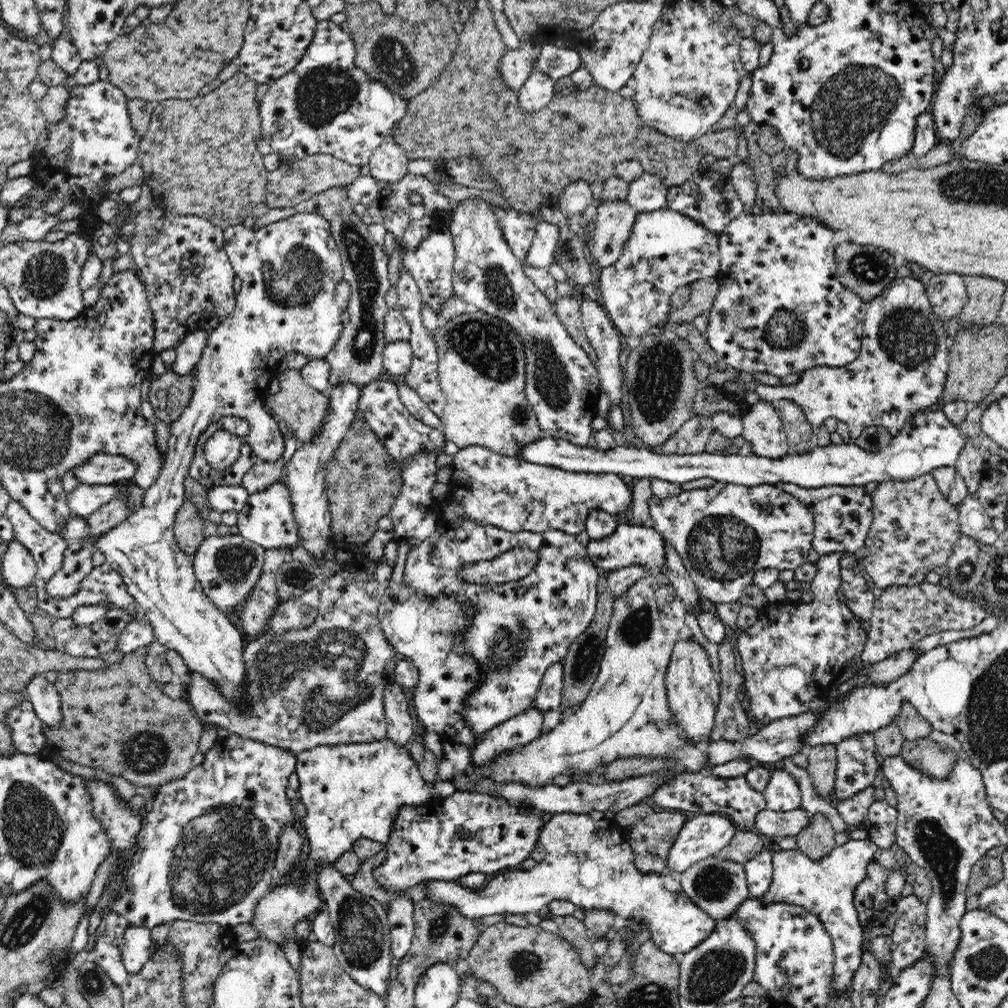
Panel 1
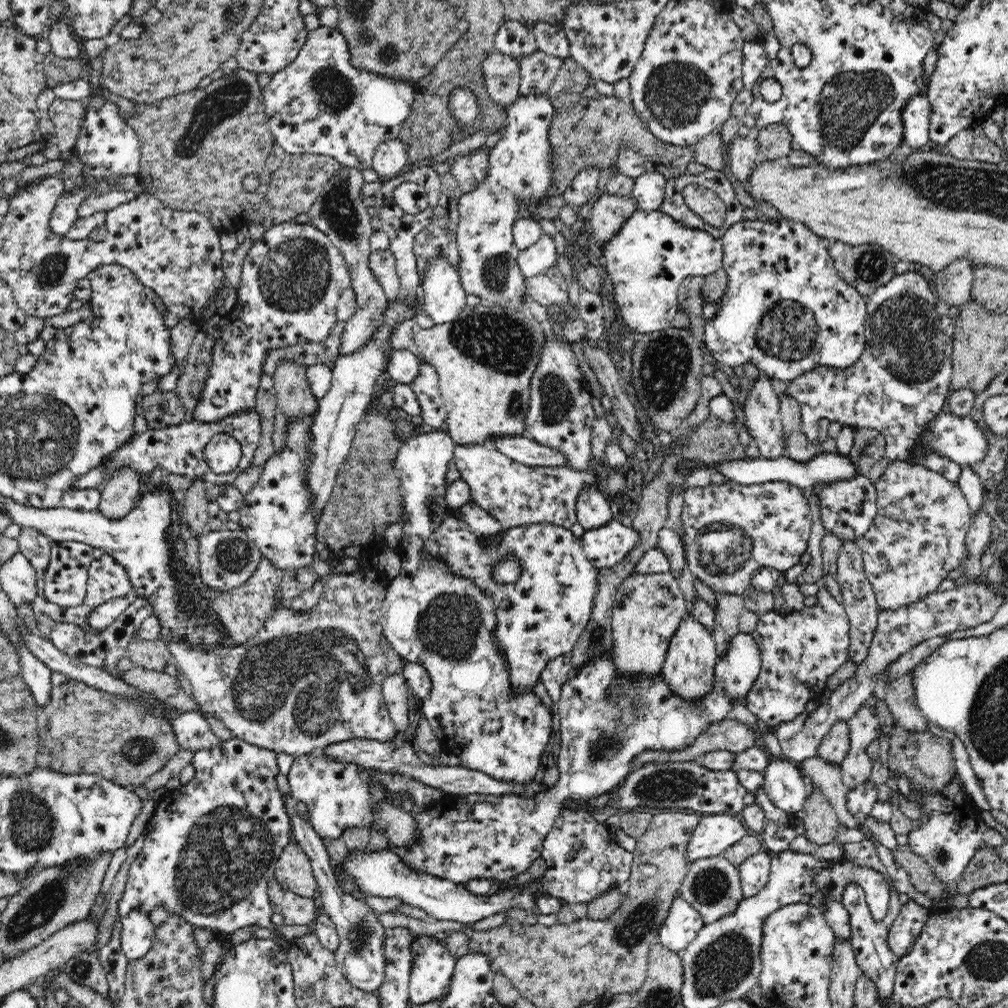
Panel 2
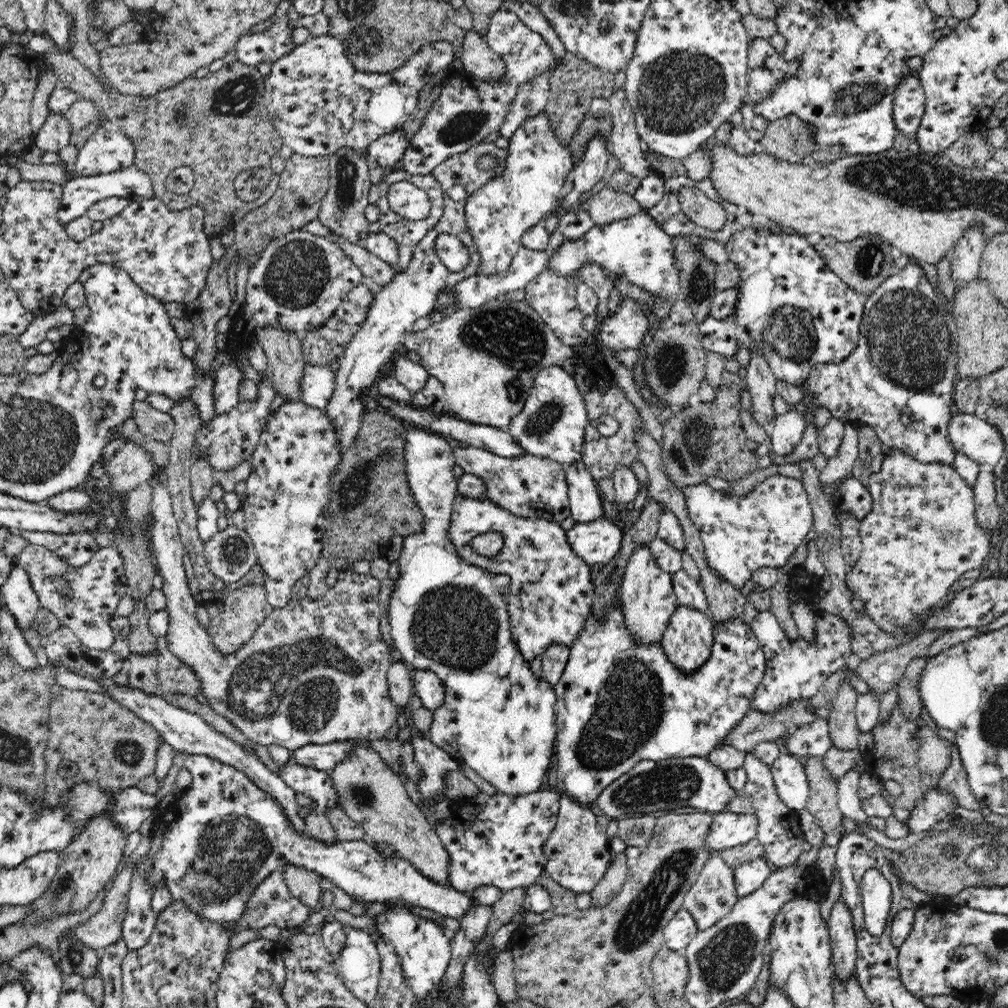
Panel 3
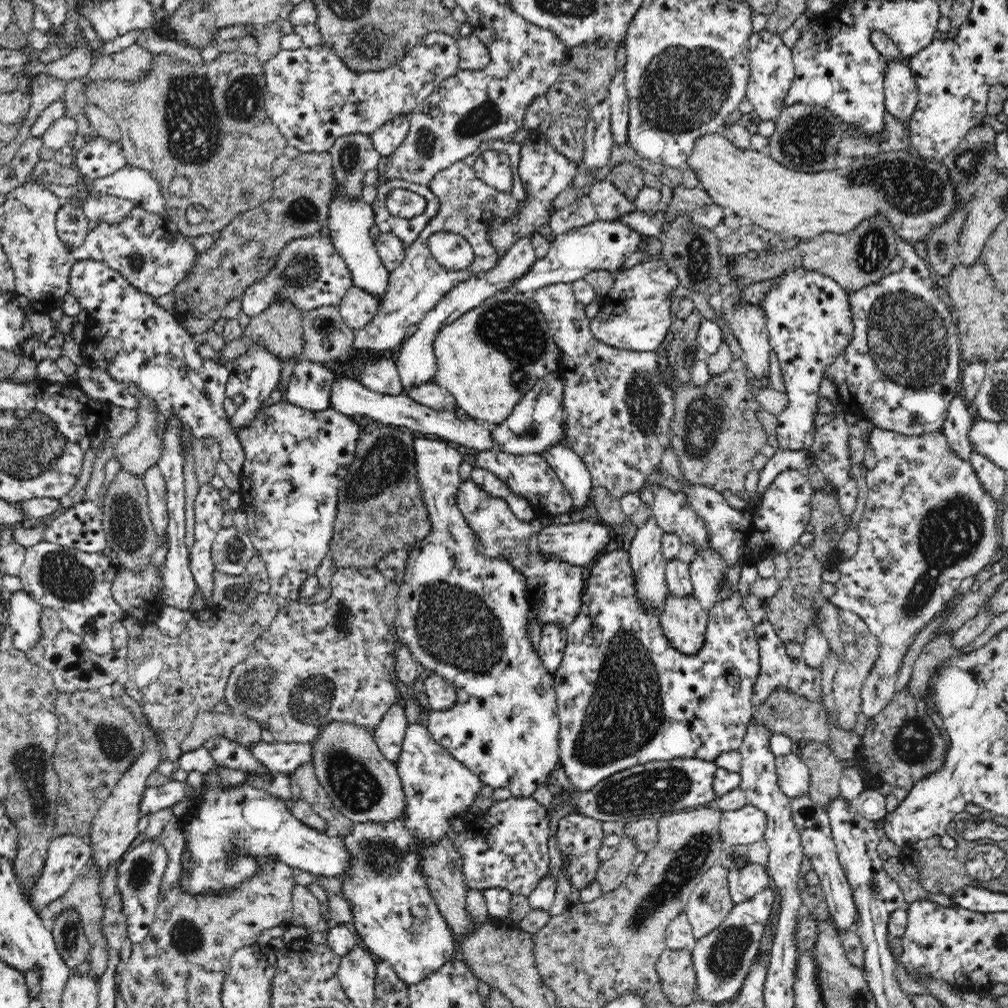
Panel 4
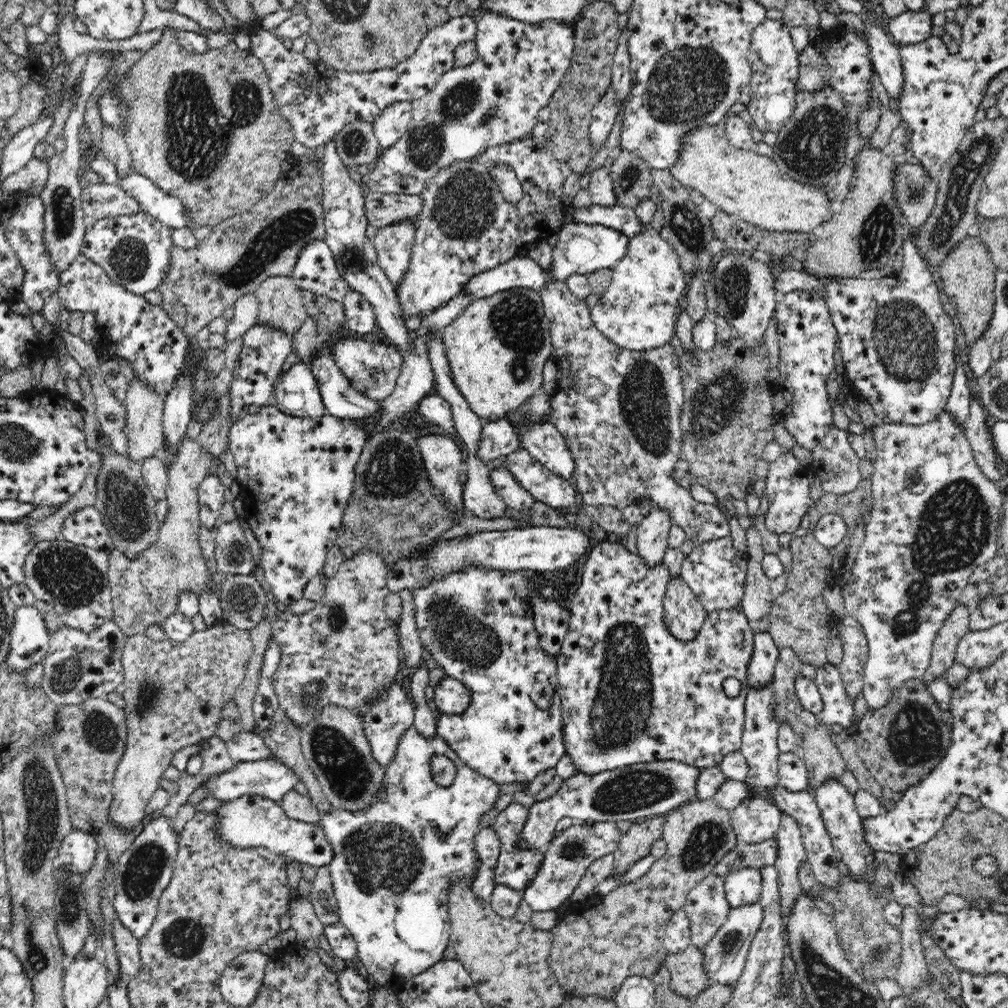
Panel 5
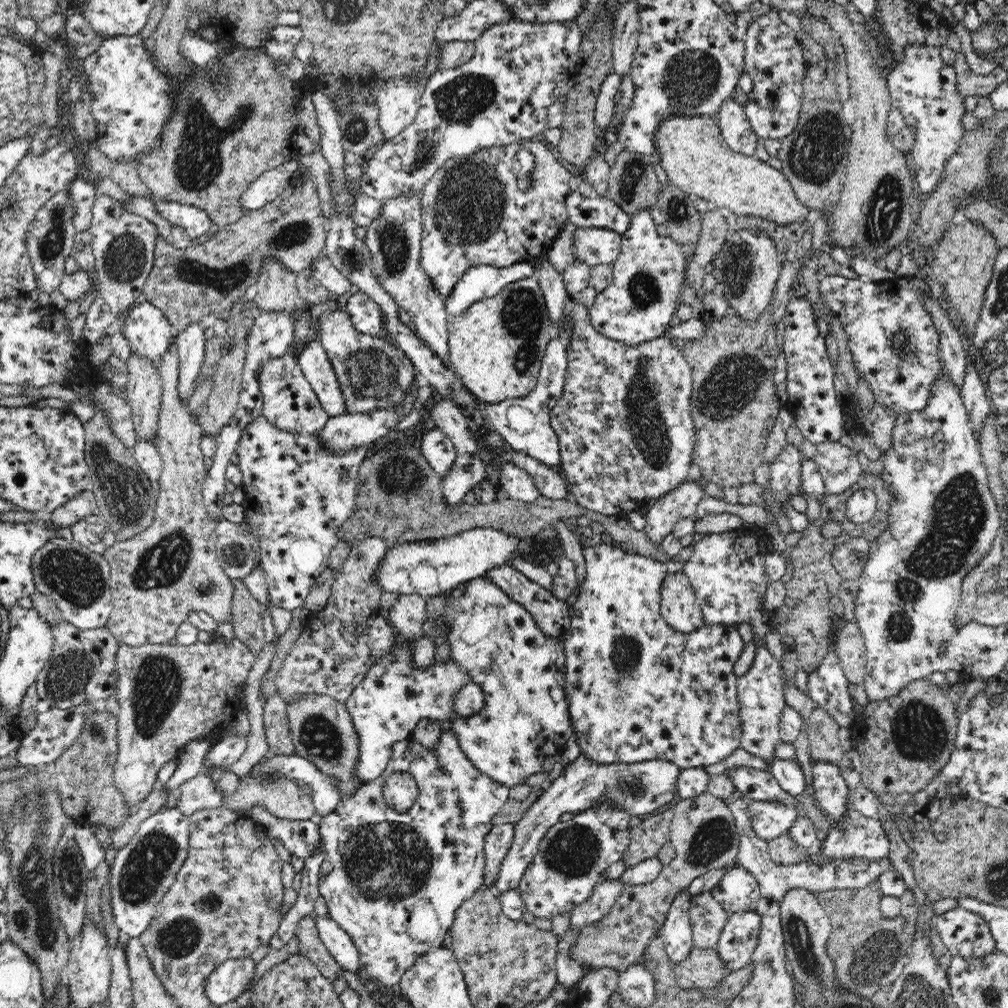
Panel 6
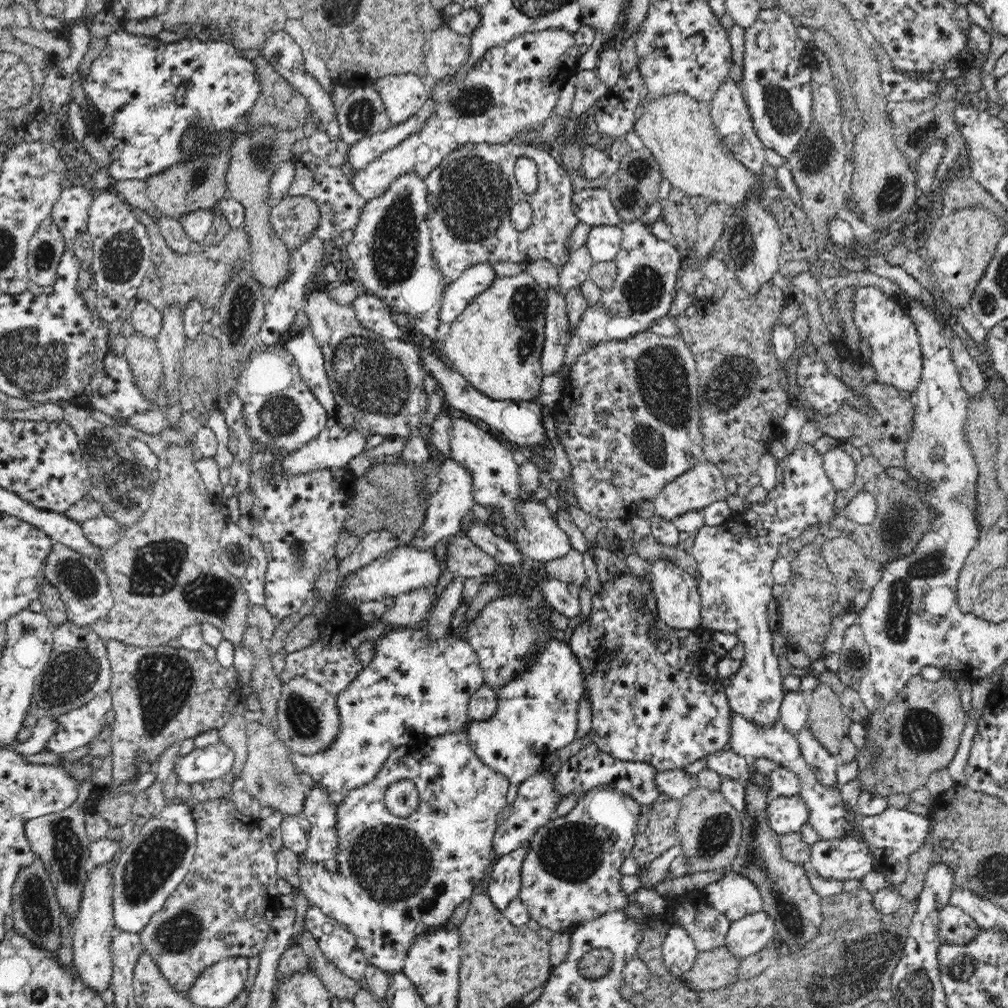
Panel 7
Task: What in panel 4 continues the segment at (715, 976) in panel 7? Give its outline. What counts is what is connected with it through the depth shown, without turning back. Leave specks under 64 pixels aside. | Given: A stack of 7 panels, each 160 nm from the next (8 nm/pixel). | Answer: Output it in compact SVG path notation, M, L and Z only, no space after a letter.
M664 950L656 970L666 999L674 1006L688 1006L698 998L692 950Z

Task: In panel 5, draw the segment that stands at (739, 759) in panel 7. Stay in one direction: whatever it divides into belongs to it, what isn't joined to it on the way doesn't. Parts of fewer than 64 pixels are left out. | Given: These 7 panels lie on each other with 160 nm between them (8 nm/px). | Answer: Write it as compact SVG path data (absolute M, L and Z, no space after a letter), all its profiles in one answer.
M776 784L772 790L770 790L770 796L768 796L772 802L784 813L790 815L793 819L797 820L800 830L802 831L802 838L806 849L806 856L814 875L816 875L816 881L818 884L827 888L836 887L841 881L841 872L838 869L838 860L834 857L833 842L830 835L826 832L820 809L816 805L816 799L807 791L790 792L787 788Z

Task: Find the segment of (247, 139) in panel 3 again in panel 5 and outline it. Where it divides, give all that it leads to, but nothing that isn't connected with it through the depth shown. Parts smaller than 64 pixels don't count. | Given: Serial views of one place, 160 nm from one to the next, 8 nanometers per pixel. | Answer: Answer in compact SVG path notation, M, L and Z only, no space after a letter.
M164 26L161 30L162 36L160 36L160 40L150 50L144 51L142 58L132 65L132 68L125 74L125 79L117 88L117 94L123 98L123 102L129 104L127 121L123 126L125 141L133 160L134 172L148 177L160 190L170 196L178 197L184 204L189 216L191 216L193 226L215 227L231 216L251 211L261 198L272 190L283 173L282 162L286 161L288 154L291 152L295 134L287 118L284 118L279 113L264 64L251 52L250 48L241 49L236 43L229 42L222 48L209 49L204 54L192 54L188 53L181 45L178 37L179 31L175 29L175 26Z

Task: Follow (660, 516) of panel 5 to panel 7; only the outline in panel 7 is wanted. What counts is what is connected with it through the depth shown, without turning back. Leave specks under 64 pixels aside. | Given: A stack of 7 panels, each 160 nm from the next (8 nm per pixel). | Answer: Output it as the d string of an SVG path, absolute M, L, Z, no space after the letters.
M702 459L691 470L677 477L660 491L660 494L652 500L654 503L655 514L664 520L674 520L678 516L682 516L684 512L690 510L702 510L706 506L710 506L712 502L718 500L726 500L728 498L728 490L726 489L726 478L716 465Z

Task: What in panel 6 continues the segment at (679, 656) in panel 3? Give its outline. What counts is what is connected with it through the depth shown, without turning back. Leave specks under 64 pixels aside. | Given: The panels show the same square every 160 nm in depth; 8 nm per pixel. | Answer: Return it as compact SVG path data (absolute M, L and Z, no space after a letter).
M683 571L664 576L659 603L664 620L679 633L691 633L705 625L701 604Z

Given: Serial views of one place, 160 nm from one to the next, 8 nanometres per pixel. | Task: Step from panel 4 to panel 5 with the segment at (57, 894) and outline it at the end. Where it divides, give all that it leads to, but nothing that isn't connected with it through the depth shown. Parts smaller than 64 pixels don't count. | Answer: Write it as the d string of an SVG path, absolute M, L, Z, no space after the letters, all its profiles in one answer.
M72 829L70 834L63 840L63 844L59 850L59 858L61 867L59 868L58 876L62 877L61 868L63 870L71 870L72 873L78 873L80 875L85 875L94 866L96 851L99 849L99 845L93 834L88 834L83 830Z

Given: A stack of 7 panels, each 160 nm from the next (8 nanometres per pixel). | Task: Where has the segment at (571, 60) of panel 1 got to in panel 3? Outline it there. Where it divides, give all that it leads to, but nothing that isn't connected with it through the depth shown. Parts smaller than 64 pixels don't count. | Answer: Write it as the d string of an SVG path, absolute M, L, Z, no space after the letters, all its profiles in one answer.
M546 71L525 82L515 96L511 109L504 119L497 136L510 138L527 120L545 112L549 97L551 72Z

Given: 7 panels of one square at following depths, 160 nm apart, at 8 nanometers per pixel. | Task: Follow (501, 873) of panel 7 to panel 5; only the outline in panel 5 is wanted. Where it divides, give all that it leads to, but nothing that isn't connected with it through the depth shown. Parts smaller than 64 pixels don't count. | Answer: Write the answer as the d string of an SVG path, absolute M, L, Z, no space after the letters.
M678 761L641 762L605 770L598 774L584 774L575 771L570 778L562 781L559 789L549 798L534 802L528 808L524 826L519 838L514 842L518 851L542 852L555 836L556 824L561 818L575 821L620 822L620 820L639 821L658 817L677 809L680 804L696 798L696 774L700 769Z

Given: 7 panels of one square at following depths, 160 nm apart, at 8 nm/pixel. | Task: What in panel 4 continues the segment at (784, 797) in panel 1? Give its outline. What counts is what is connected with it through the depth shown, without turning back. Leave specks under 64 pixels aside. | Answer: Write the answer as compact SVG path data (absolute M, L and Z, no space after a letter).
M790 753L775 757L777 779L782 792L790 799L809 792L809 768L800 754Z

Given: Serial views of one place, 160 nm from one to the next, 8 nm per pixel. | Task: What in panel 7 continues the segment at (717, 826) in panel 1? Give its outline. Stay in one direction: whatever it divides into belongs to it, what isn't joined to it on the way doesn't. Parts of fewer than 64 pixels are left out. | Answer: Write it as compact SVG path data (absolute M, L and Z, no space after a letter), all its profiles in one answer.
M800 794L791 797L773 795L767 806L769 825L780 836L801 832L802 826L809 822L809 812Z

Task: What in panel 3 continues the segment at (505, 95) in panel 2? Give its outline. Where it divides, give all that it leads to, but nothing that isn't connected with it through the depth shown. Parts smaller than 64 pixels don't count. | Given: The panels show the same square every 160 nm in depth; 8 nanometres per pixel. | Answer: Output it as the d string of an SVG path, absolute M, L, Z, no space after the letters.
M474 30L467 31L459 48L458 59L469 76L476 76L482 80L498 80L505 71L500 56L497 56L486 39Z

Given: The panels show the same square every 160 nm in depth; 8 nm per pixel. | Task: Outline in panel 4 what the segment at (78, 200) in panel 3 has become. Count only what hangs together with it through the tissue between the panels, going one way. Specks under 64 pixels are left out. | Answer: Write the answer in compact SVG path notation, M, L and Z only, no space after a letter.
M126 165L124 168L117 170L114 174L110 176L94 179L93 181L83 179L84 181L89 181L89 188L93 192L105 192L106 194L113 194L114 196L122 197L130 200L135 207L142 208L148 213L156 213L158 217L168 217L166 211L166 202L161 192L161 186L152 175L145 170Z

